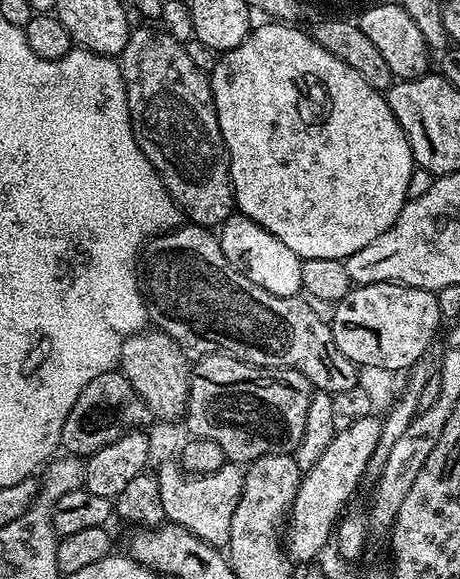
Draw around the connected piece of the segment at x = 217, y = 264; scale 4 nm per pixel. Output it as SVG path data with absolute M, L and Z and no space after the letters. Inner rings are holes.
M213 231L206 233L209 234L205 237L205 257L201 253L192 253L185 245L176 245L169 235L154 236L140 250L135 276L137 290L141 292L141 301L145 305L146 318L162 333L178 341L182 349L190 354L230 353L246 366L264 367L269 371L294 369L308 379L314 390L322 393L336 395L358 388L358 366L347 359L347 355L343 355L339 347L335 347L332 324L322 314L314 311L308 300L300 296L271 295L271 291L263 291L263 287L251 283L247 275L227 263L218 234Z

